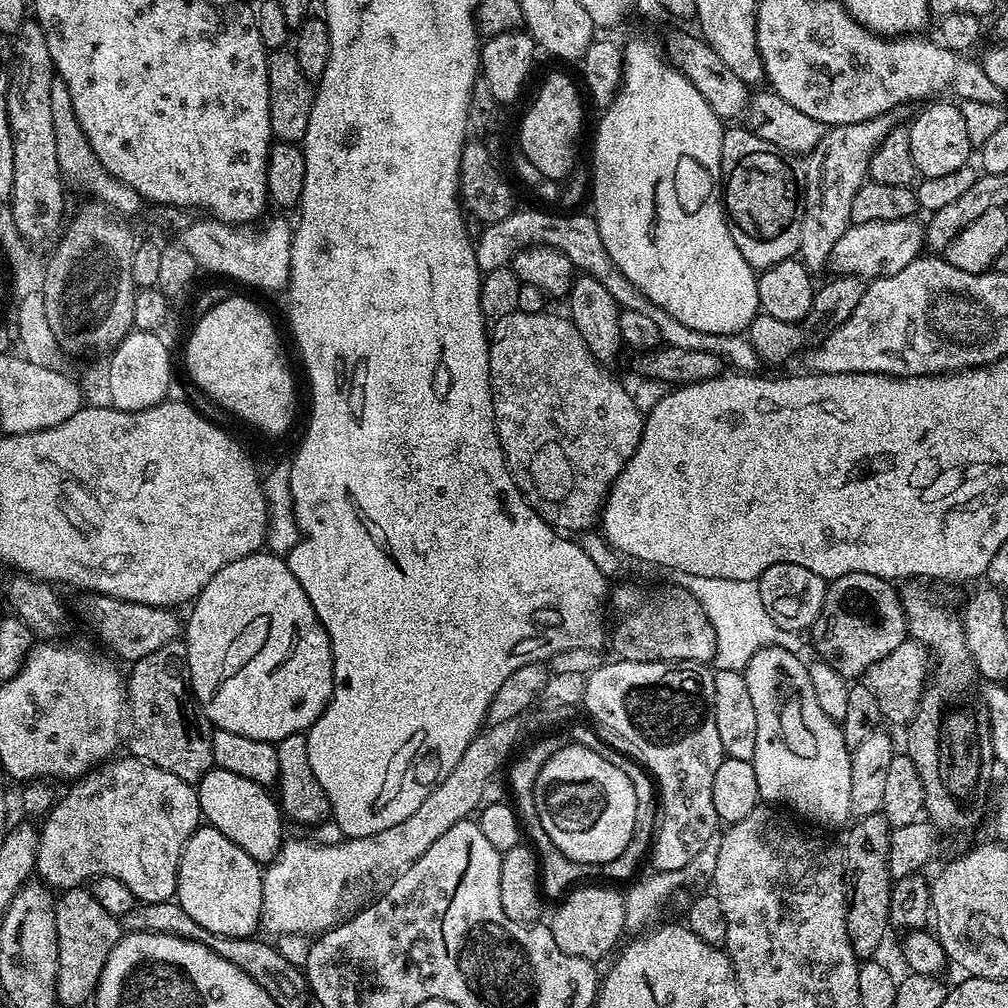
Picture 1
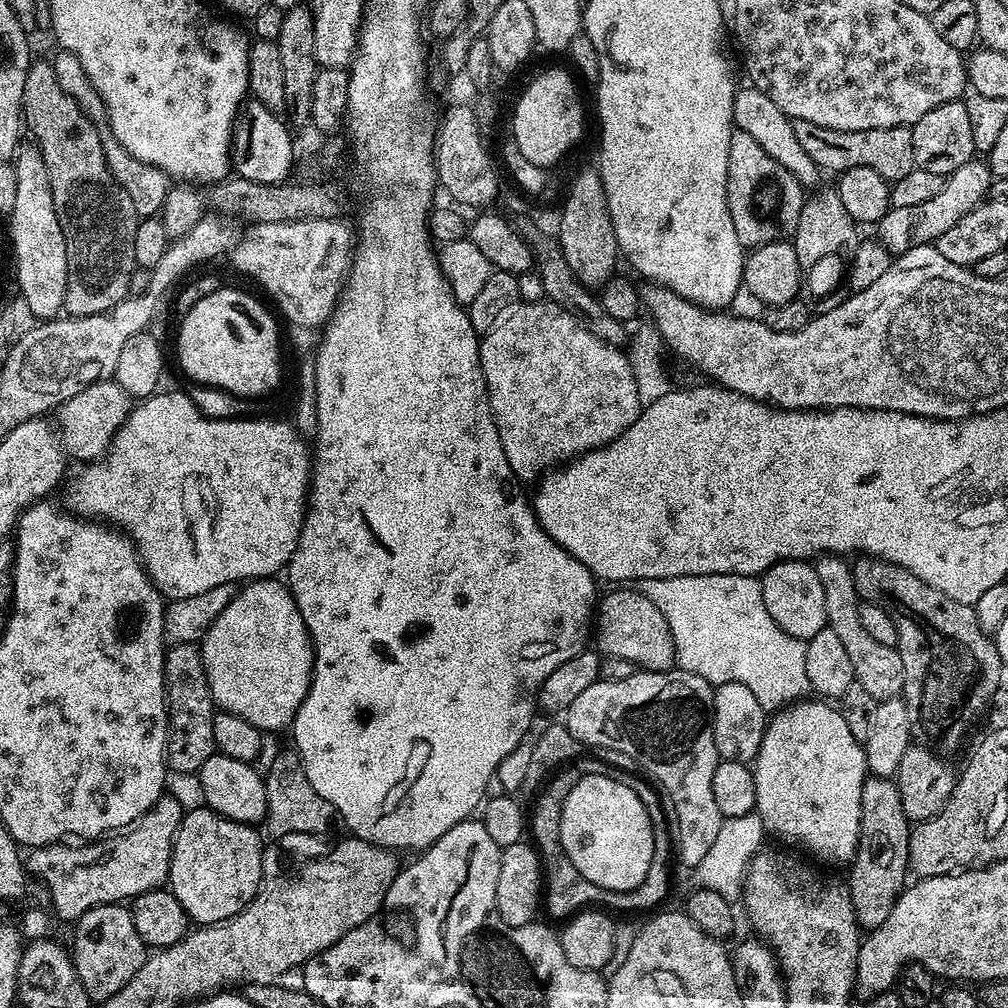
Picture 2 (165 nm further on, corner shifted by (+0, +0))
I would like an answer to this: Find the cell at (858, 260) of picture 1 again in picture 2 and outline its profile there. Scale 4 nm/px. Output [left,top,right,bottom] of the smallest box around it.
[878,158,993,254]

